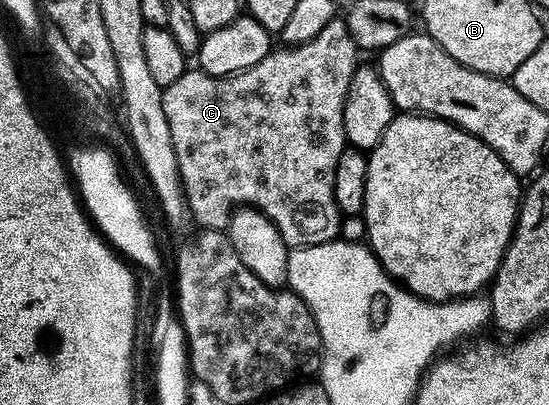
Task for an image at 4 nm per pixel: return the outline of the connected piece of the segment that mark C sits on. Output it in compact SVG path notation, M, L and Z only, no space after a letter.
M334 18L331 22L327 22L327 26L323 26L323 30L315 38L302 44L274 47L262 60L255 62L255 66L251 66L247 70L236 72L230 76L212 76L200 70L194 70L194 72L187 70L179 79L171 82L171 86L163 89L161 93L163 114L167 114L167 126L171 126L171 142L175 146L175 158L179 162L185 200L188 202L192 221L196 221L200 229L209 228L222 231L228 227L231 215L235 210L240 206L246 206L255 208L270 218L290 249L319 245L338 237L343 217L338 210L334 196L335 167L339 166L339 154L343 154L343 150L347 147L343 130L343 110L351 86L351 78L359 67L357 56L359 57L359 49L351 38L344 19Z

